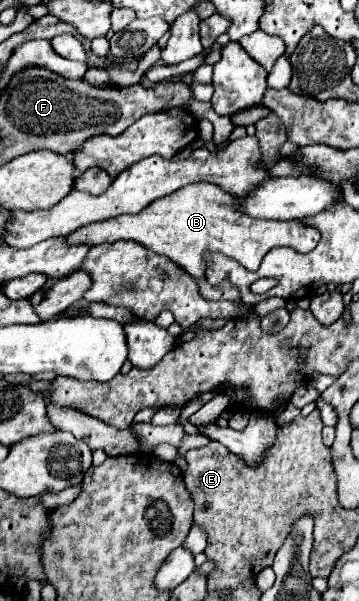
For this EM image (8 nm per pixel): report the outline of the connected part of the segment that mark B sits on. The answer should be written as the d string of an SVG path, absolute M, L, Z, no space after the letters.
M188 185L184 189L178 189L176 193L168 197L160 197L158 201L152 201L146 209L142 209L136 215L120 215L116 219L108 219L104 223L92 223L86 225L66 237L68 245L100 245L100 243L114 243L114 241L136 241L144 245L146 249L166 255L174 263L186 269L200 284L199 292L207 300L228 300L237 305L242 305L239 292L234 286L221 286L213 288L207 286L204 276L204 251L218 251L218 253L230 253L232 245L232 259L236 259L241 265L250 271L256 271L261 264L264 255L278 245L290 245L296 251L312 251L316 243L320 241L320 233L312 227L304 227L300 221L256 221L252 217L244 217L244 213L236 213L232 209L232 197L230 193L224 193L222 189L216 189L216 185Z

